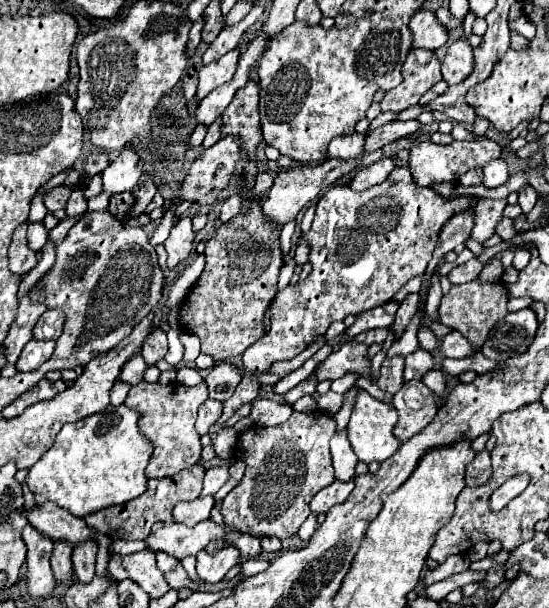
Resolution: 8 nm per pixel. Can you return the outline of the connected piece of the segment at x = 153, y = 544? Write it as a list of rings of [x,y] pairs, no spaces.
[[[167,522],[161,530],[157,530],[155,534],[149,534],[145,542],[151,552],[163,550],[183,560],[185,556],[197,554],[201,550],[203,546],[201,534],[203,534],[203,526],[187,528],[187,526],[181,526],[179,522]]]

